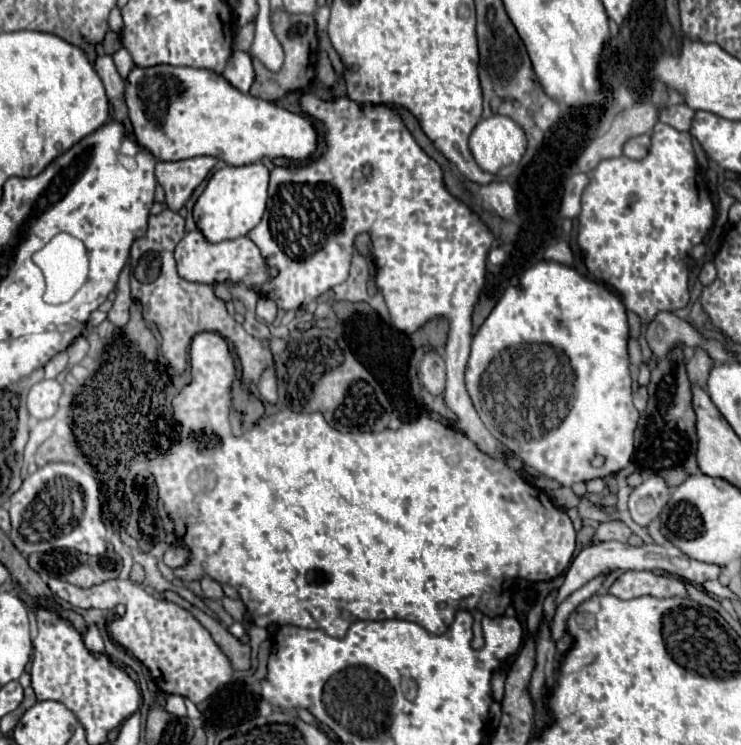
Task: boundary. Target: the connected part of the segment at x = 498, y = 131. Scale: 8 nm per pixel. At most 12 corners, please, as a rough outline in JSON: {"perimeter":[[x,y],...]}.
{"perimeter":[[496,113],[470,135],[482,171],[510,175],[526,153],[524,129]]}

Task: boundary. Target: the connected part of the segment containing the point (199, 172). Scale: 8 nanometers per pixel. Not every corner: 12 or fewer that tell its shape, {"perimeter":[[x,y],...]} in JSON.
{"perimeter":[[214,157],[158,161],[166,207],[180,211],[214,165]]}

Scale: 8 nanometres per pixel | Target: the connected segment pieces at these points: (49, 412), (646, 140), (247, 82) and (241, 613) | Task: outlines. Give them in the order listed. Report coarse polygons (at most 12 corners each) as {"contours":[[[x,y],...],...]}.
{"contours":[[[36,383],[28,393],[28,413],[48,419],[58,411],[62,385]],[[650,135],[624,145],[624,155],[642,159],[650,151]],[[234,51],[222,75],[242,93],[254,83],[250,55]],[[222,597],[224,609],[242,621],[246,617],[246,607],[240,599]]]}

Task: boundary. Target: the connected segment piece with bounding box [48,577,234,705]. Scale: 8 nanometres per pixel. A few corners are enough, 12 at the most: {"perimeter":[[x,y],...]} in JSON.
{"perimeter":[[130,579],[80,589],[78,609],[126,613],[110,637],[158,689],[198,705],[232,681],[230,659],[180,605]]}

